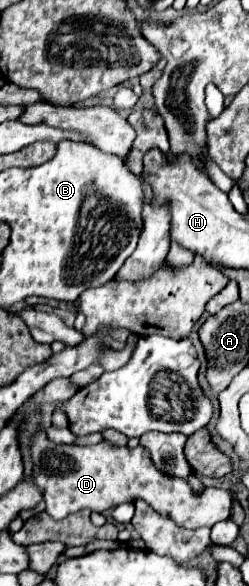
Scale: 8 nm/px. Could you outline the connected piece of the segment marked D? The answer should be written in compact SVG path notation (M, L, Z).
M40 432L34 436L32 442L32 460L34 460L34 480L40 488L44 488L44 502L46 502L46 512L54 520L62 520L72 512L78 512L82 508L88 508L92 512L106 512L112 510L114 506L122 502L134 502L136 498L144 498L156 512L172 518L178 526L182 528L200 528L200 526L214 526L220 520L230 518L230 506L232 506L232 496L226 490L220 488L206 488L204 494L194 496L192 490L188 490L188 484L180 478L168 478L166 474L160 474L154 466L148 454L144 454L142 446L136 446L134 450L128 450L126 446L114 448L106 440L94 446L56 446L48 442L46 432Z

